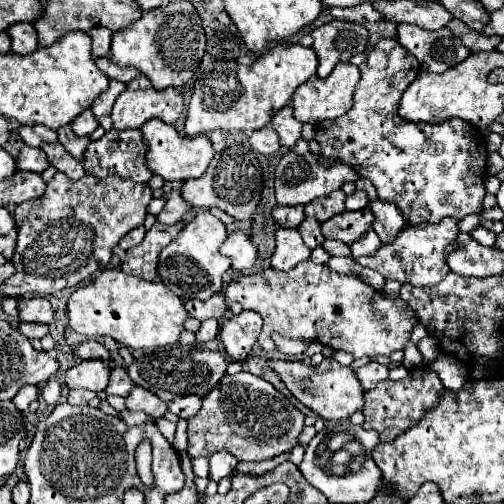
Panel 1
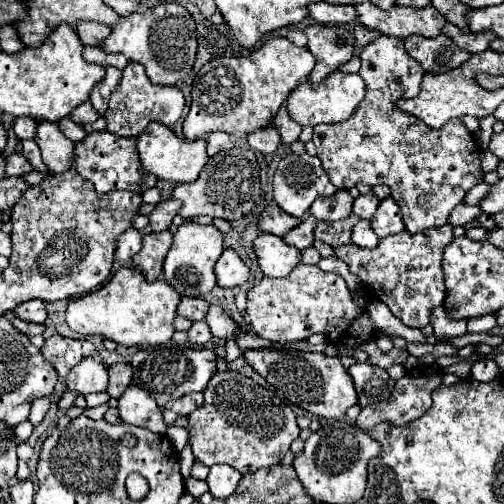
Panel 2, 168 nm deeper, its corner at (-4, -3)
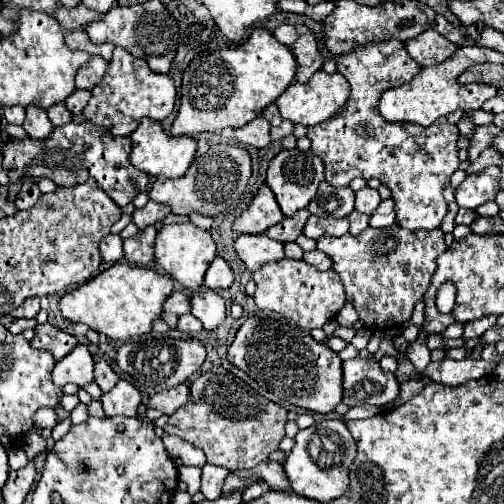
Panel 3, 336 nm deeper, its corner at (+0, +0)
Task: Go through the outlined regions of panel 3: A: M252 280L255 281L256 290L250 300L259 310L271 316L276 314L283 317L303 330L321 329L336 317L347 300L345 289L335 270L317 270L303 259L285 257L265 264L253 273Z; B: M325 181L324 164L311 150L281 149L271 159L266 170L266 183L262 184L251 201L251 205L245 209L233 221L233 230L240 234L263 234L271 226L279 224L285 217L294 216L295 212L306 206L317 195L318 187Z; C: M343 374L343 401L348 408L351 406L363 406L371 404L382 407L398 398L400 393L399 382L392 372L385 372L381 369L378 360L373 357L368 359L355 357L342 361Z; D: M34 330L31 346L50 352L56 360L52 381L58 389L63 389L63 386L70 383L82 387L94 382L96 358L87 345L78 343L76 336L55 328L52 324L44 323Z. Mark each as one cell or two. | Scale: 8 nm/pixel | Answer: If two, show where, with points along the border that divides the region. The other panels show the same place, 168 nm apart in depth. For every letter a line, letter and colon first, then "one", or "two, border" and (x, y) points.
A: one
B: two, border (266, 183), (265, 185), (274, 195), (279, 209), (285, 216)
C: one
D: two, border (77, 342), (70, 351), (56, 362)

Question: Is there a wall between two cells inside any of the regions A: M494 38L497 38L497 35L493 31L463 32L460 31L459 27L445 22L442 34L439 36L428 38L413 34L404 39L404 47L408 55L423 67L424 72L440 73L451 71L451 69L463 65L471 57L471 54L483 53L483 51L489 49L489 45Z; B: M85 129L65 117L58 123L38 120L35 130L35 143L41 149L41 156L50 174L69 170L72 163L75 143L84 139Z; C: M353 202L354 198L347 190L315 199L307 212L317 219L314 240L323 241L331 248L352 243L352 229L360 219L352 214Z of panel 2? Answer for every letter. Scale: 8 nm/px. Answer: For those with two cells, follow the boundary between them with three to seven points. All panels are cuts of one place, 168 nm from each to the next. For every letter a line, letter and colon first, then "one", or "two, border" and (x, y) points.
A: two, border (442, 34), (446, 35), (462, 50), (472, 53)
B: two, border (58, 123), (58, 130), (74, 144)
C: two, border (351, 215), (339, 220), (317, 221)

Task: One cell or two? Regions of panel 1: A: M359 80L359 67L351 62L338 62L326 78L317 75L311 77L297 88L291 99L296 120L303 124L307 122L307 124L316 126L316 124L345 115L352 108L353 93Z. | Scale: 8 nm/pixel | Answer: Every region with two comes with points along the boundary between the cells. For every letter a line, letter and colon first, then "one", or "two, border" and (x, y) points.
A: one

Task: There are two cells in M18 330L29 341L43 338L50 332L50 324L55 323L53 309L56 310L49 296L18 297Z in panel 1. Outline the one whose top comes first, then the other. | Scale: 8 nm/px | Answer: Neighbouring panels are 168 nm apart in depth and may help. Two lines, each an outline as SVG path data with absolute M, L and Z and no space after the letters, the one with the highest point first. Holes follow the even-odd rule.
M49 296L18 297L19 320L27 323L55 323L53 309L56 310Z
M21 321L18 324L18 330L21 331L21 334L27 337L29 341L34 338L43 338L43 336L49 334L50 329L51 327L48 324L27 323Z

